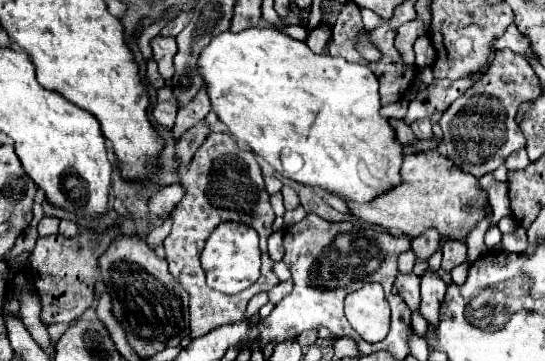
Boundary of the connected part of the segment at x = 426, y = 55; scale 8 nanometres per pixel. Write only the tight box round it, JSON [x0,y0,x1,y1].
[414,34,436,66]

